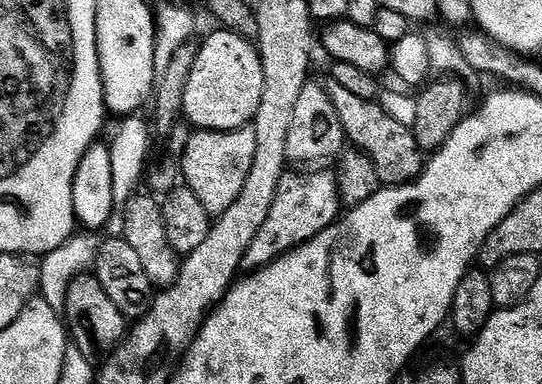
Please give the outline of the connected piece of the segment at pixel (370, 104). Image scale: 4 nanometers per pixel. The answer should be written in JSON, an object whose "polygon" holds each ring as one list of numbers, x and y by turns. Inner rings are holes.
{"polygon":[[332,77,326,78,323,86,325,92,331,97,331,103,335,105,335,113,339,113,339,121,345,130,346,140,356,150,371,157,375,165,375,173,379,173,379,181,382,185,401,187,412,179,420,177,427,162,427,155,421,150,419,141,415,141,410,127,399,125,399,121,395,121,395,117,390,117,387,109,383,109,377,99,363,101,363,97,354,97]]}

